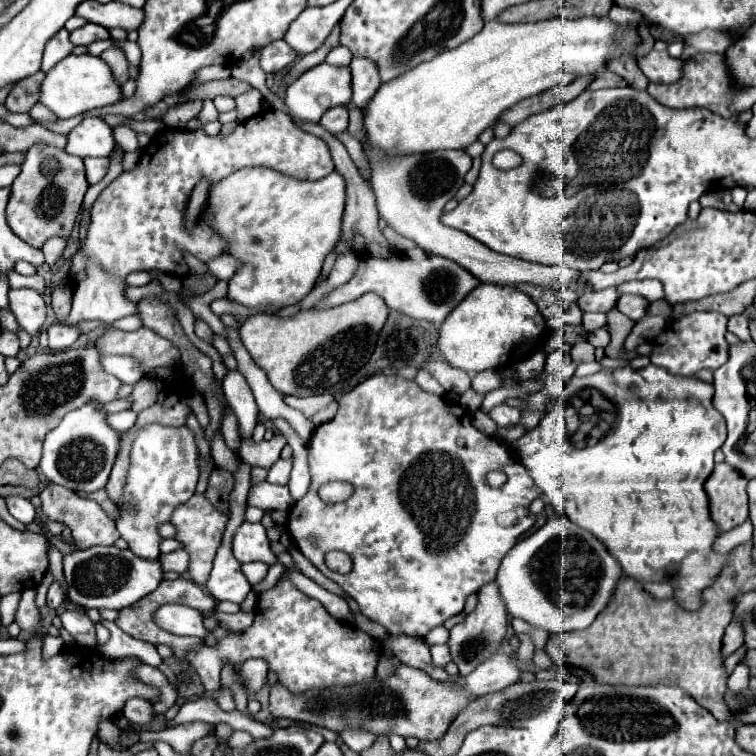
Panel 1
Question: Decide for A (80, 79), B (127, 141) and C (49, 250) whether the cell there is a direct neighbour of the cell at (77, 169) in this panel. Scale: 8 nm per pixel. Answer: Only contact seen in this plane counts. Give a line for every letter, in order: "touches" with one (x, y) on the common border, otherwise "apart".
A: apart
B: apart
C: touches (52, 237)

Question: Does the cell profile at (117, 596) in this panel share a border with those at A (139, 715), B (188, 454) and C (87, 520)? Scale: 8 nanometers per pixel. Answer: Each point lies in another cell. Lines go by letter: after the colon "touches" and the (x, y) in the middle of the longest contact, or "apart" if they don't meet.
A: apart
B: touches (141, 557)
C: touches (94, 545)

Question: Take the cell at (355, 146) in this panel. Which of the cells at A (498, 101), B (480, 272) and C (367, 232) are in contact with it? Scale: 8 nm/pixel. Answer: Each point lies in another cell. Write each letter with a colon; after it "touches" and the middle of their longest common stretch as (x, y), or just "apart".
A: touches (361, 141)
B: touches (371, 171)
C: touches (351, 158)

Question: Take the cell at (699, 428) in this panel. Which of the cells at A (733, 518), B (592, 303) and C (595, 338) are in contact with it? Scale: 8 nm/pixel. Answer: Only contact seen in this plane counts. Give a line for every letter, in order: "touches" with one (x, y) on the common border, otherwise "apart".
A: touches (708, 500)
B: apart
C: apart

